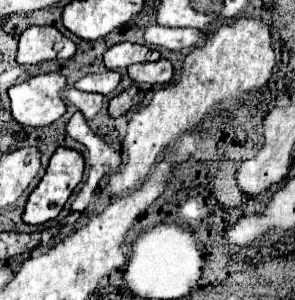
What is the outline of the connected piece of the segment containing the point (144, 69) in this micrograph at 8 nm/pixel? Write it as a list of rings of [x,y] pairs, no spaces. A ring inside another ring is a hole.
[[[159,59],[155,63],[137,63],[129,67],[129,77],[137,83],[165,85],[173,81],[173,65],[167,59]]]

